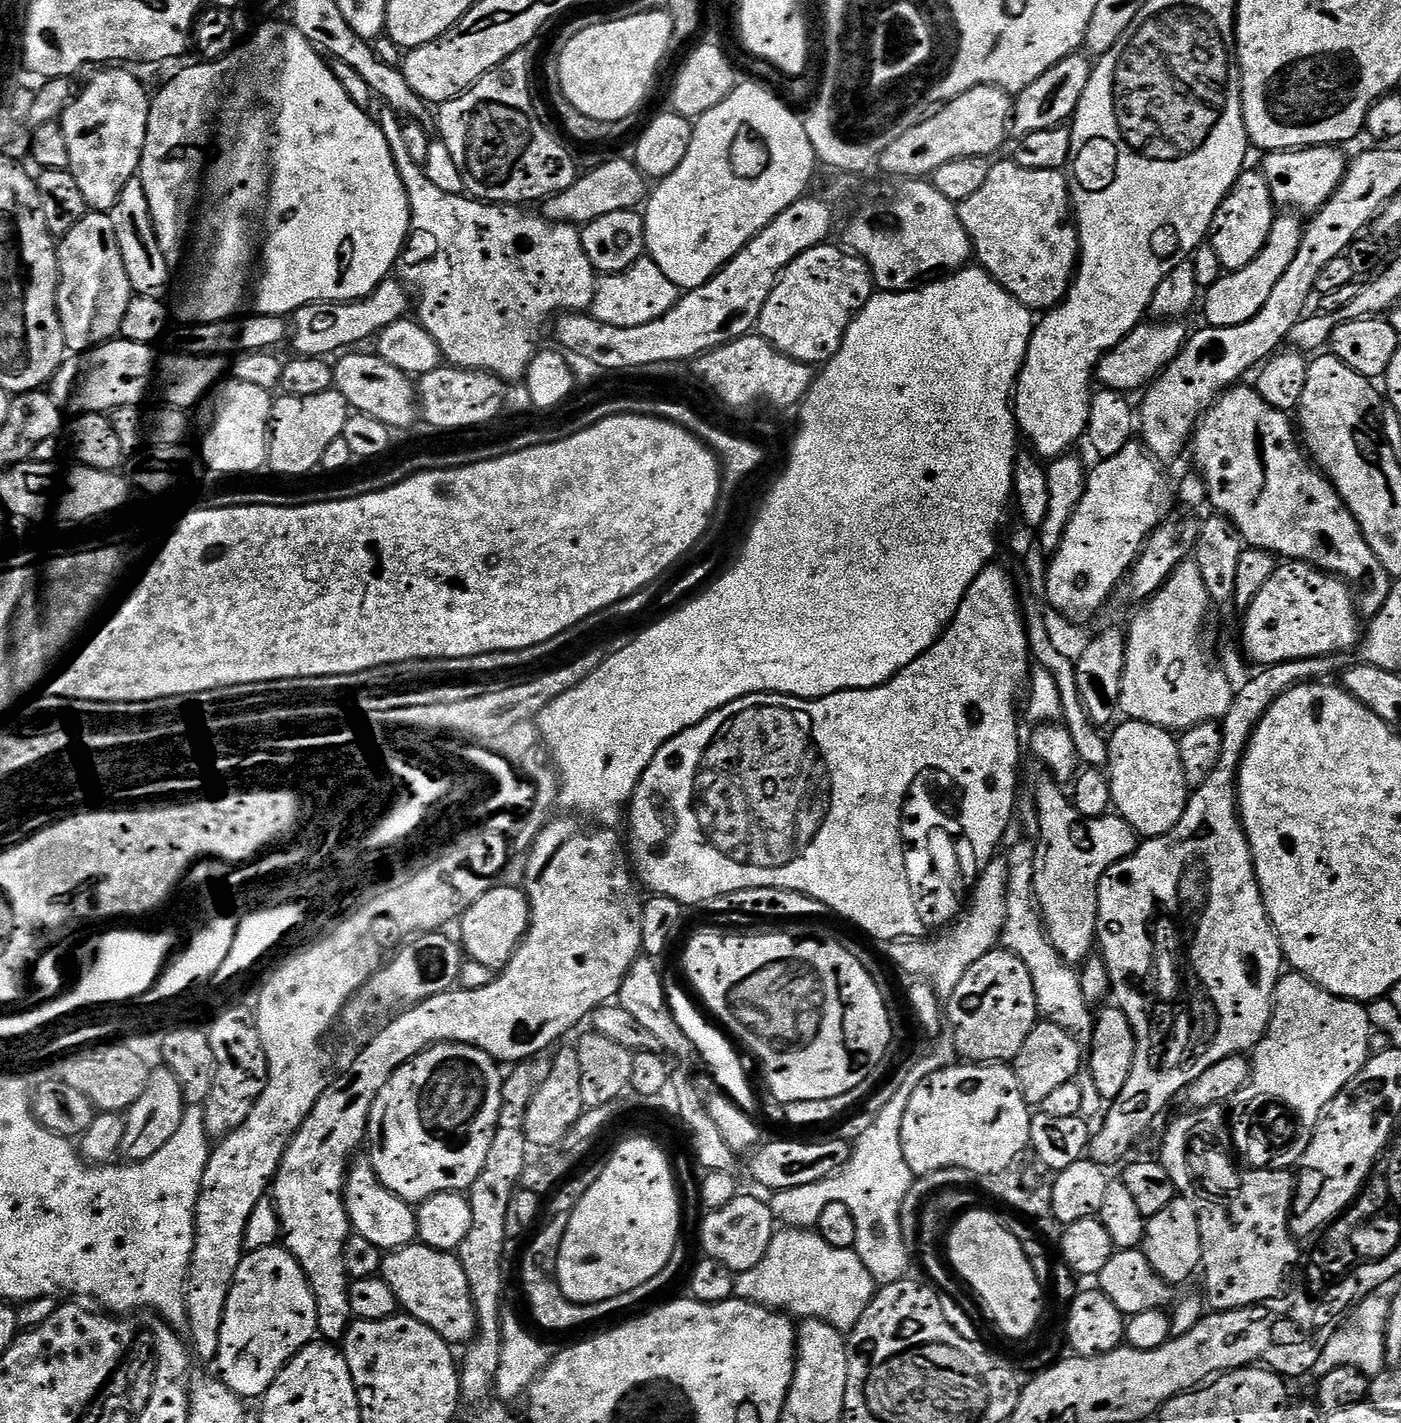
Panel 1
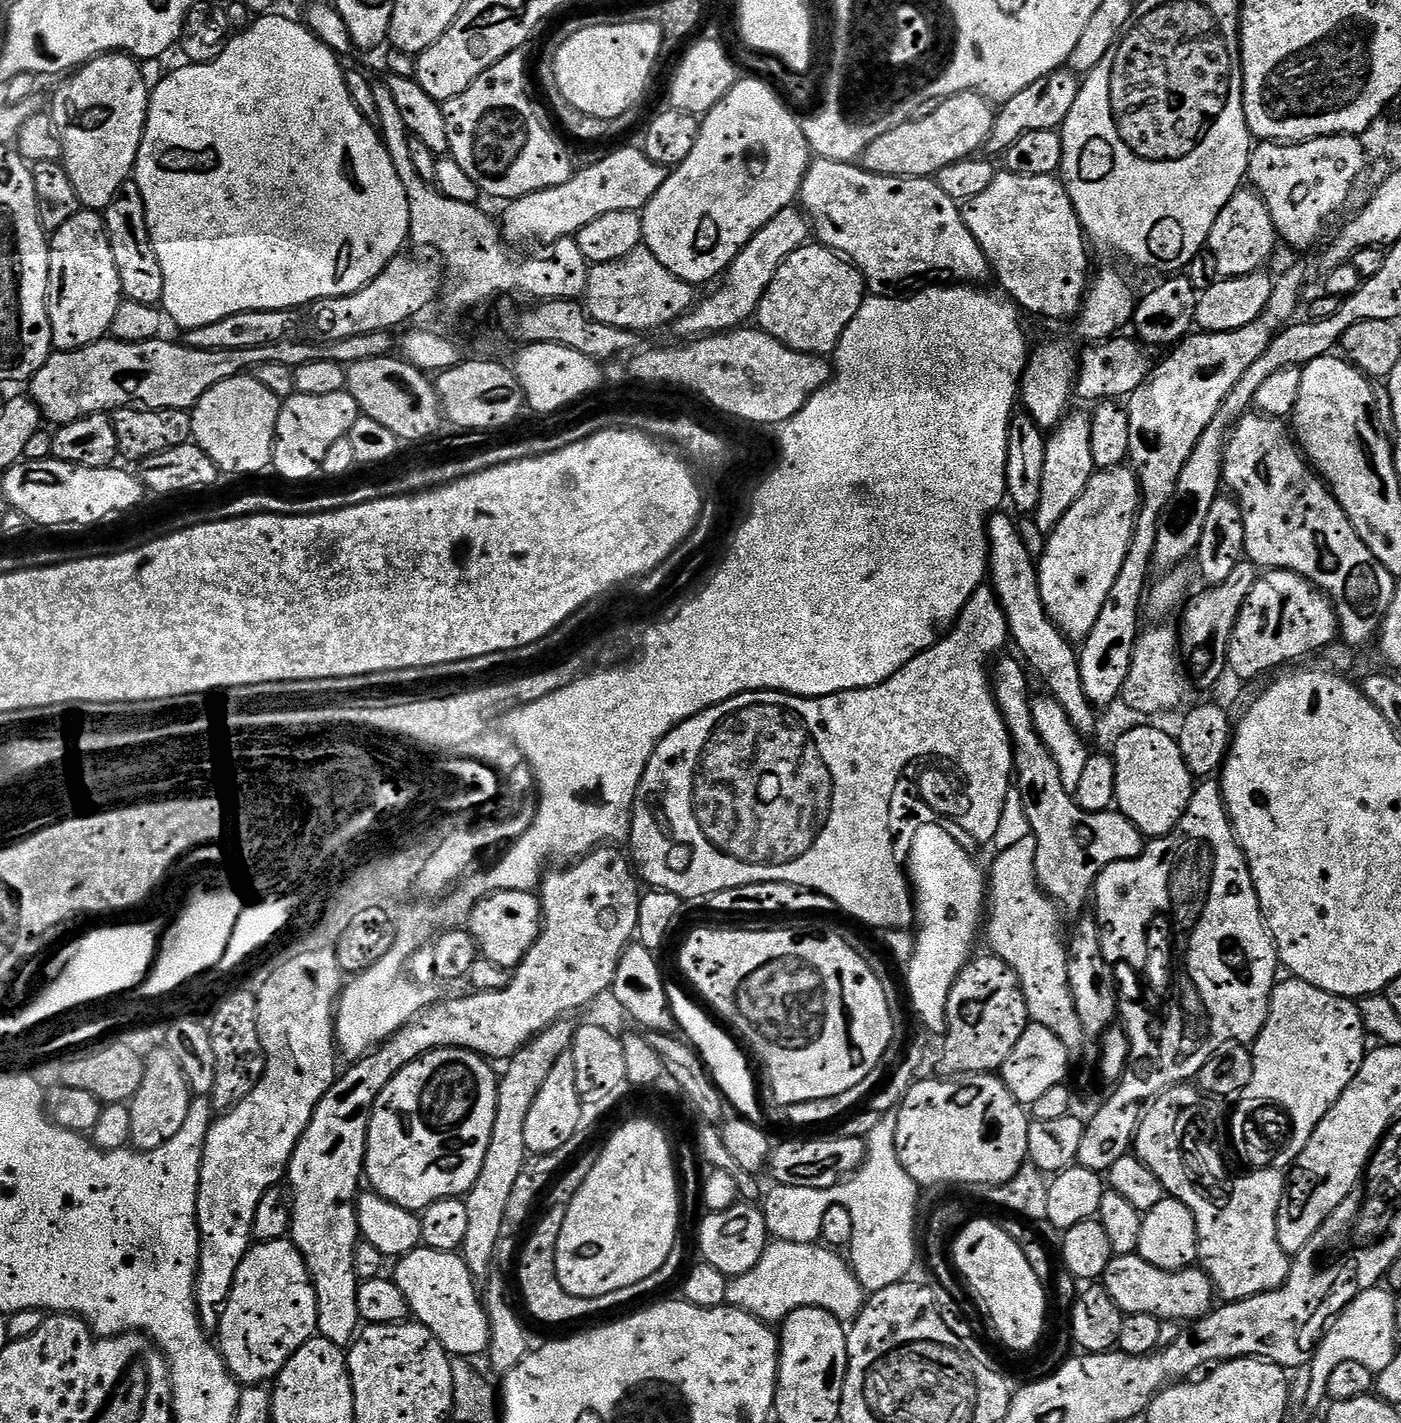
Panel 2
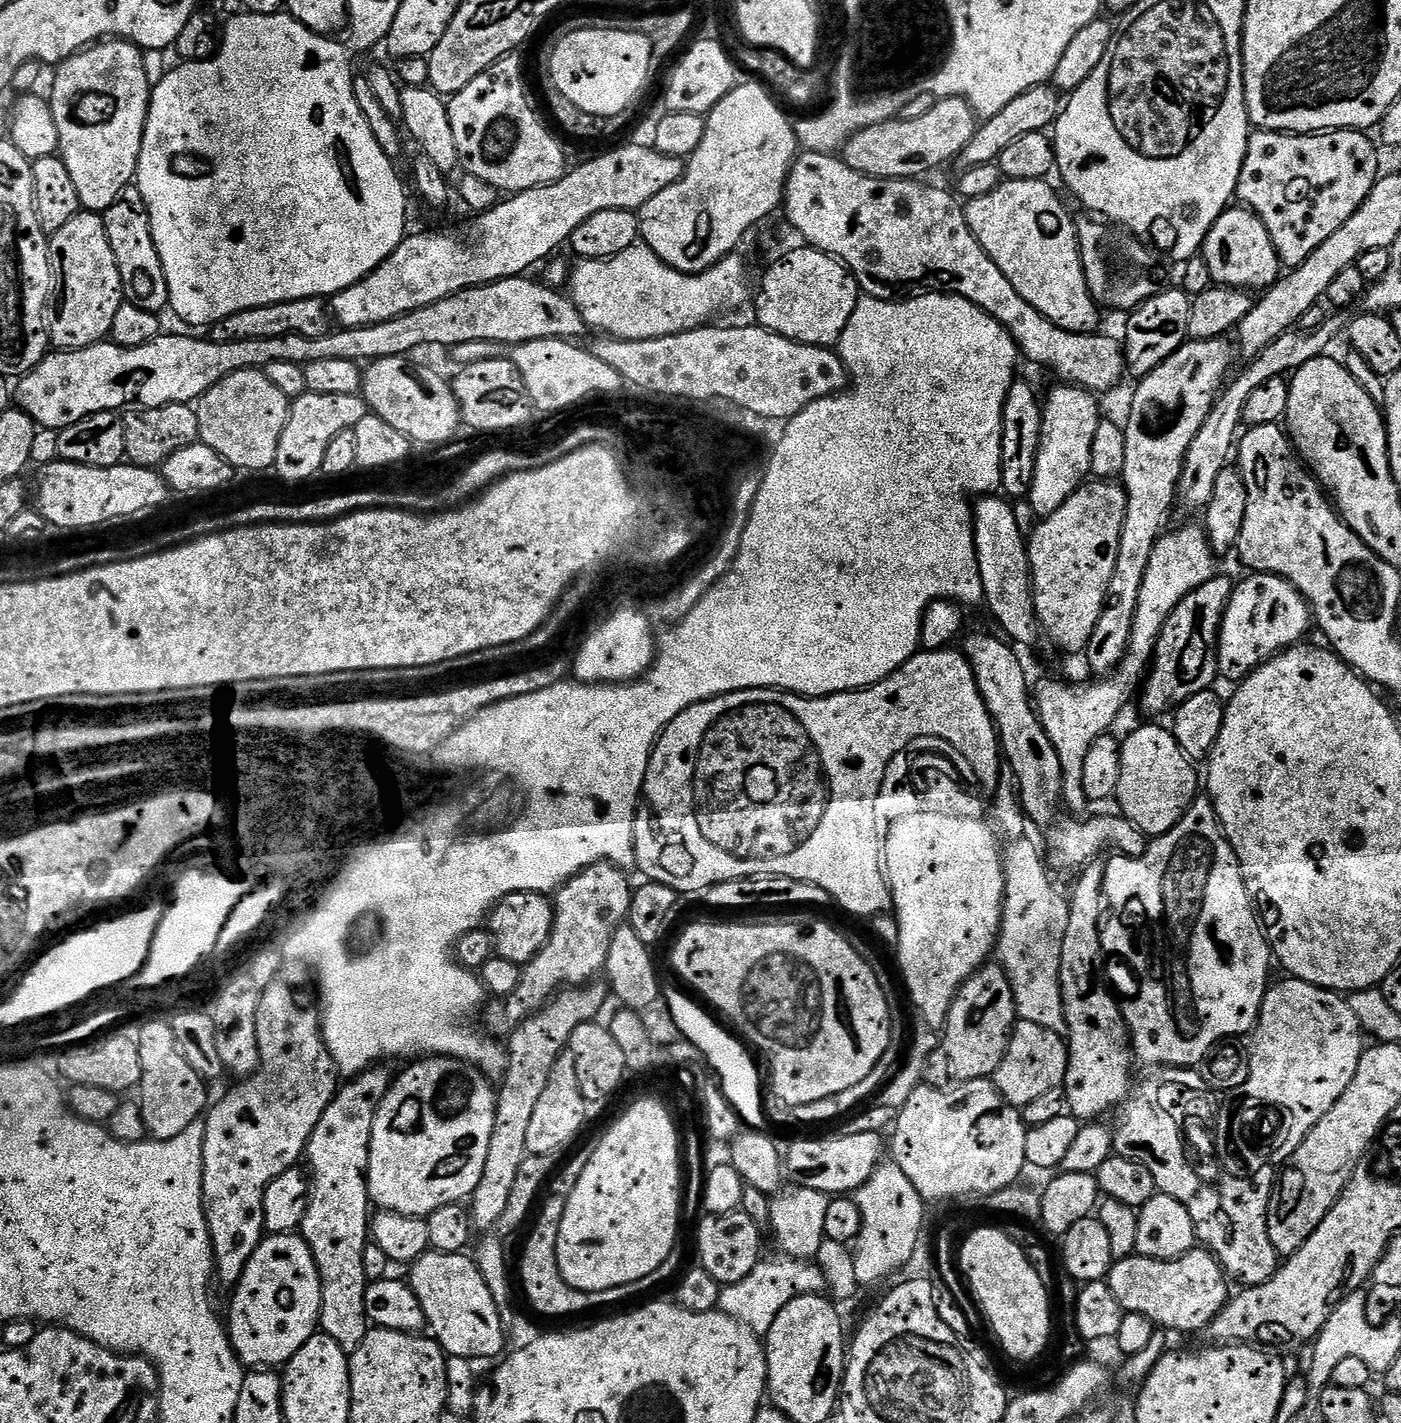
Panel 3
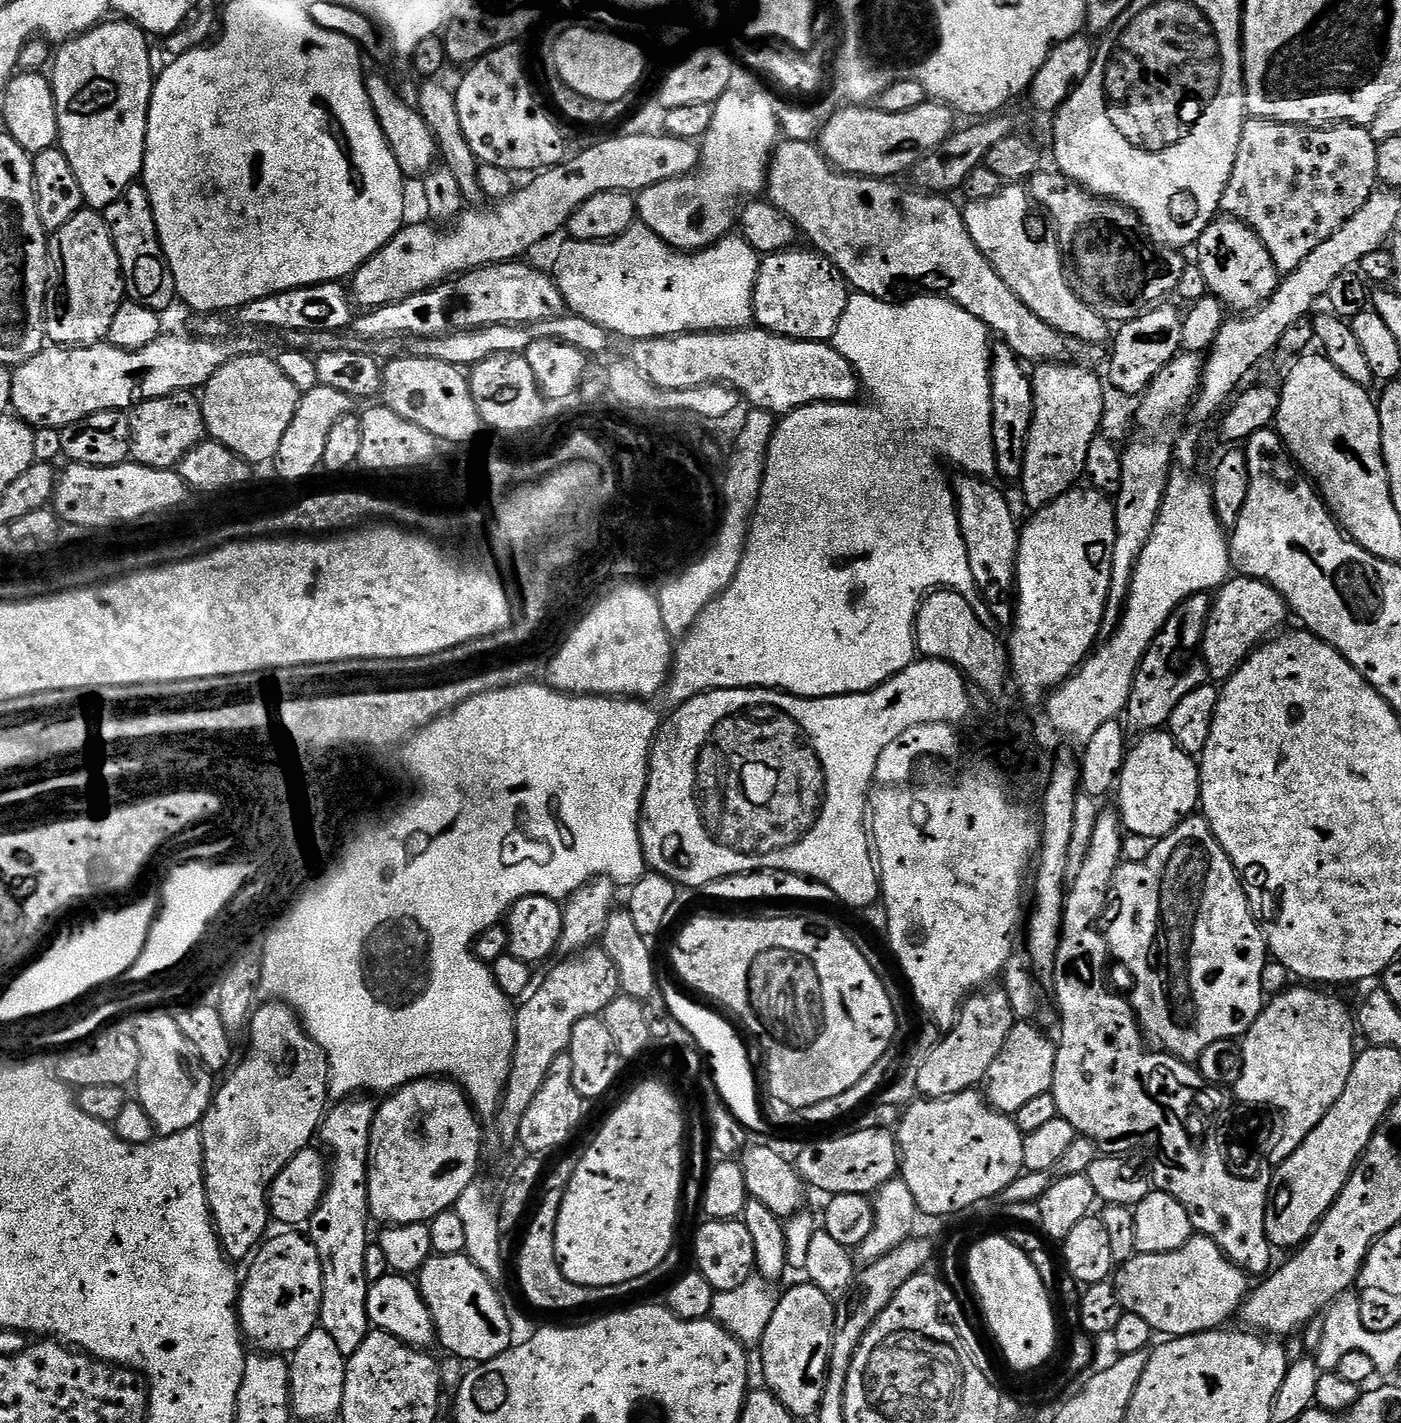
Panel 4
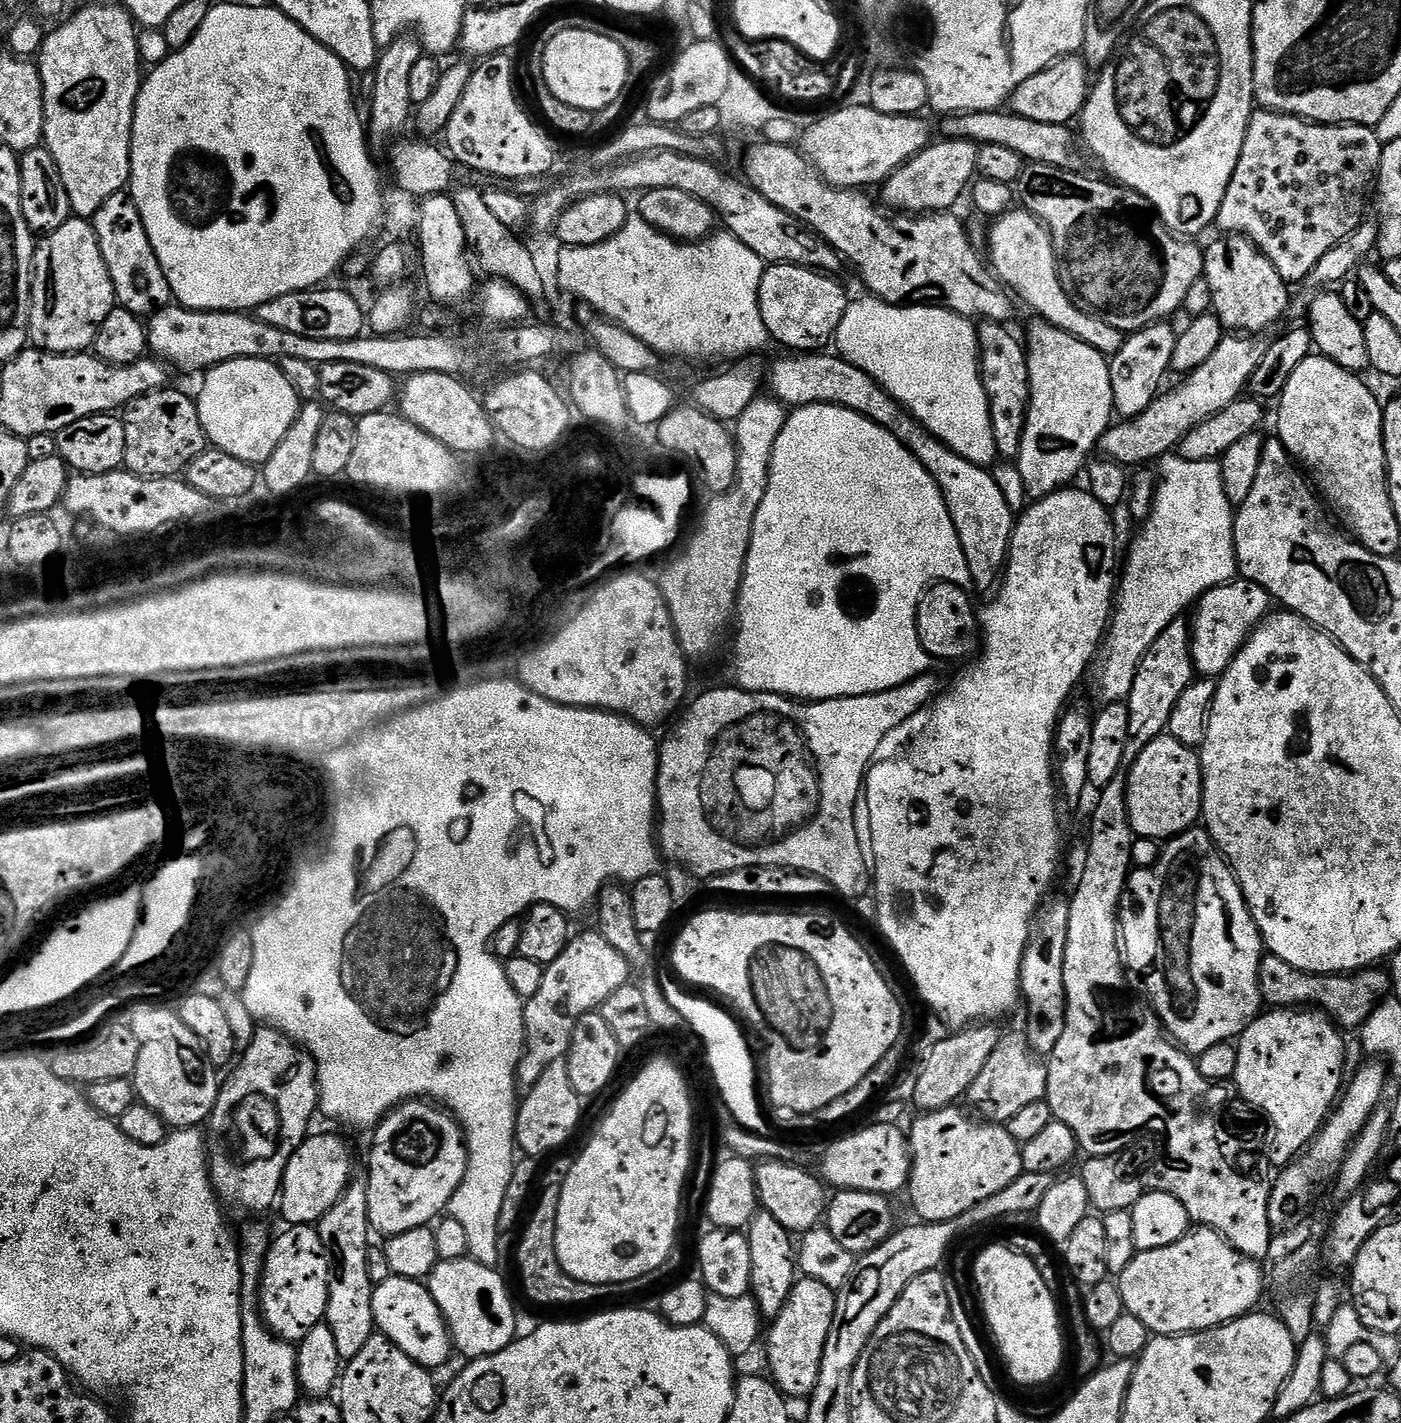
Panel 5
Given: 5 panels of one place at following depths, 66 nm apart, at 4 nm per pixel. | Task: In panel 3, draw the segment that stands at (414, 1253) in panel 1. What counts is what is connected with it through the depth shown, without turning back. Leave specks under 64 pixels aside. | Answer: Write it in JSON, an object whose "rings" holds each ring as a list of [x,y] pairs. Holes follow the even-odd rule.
{"rings":[[[429,1250],[418,1257],[410,1268],[412,1271],[411,1290],[422,1306],[427,1327],[429,1329],[432,1327],[431,1335],[436,1343],[448,1356],[466,1358],[473,1362],[488,1360],[496,1355],[499,1357],[506,1348],[506,1324],[504,1320],[500,1321],[502,1311],[496,1307],[494,1298],[491,1297],[492,1286],[489,1277],[486,1278],[480,1273],[478,1265],[480,1264],[471,1255],[468,1257],[468,1254]]]}

